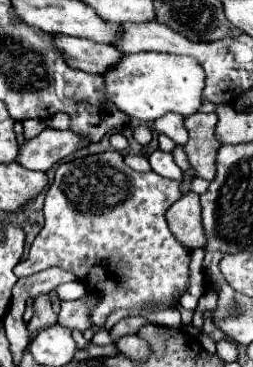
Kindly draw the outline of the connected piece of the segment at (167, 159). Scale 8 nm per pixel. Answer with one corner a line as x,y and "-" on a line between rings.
156,149
156,151
150,155
150,165
152,165
152,171
156,171
158,175
182,181
182,169
174,163
172,153
166,153
166,151
162,151
162,149

